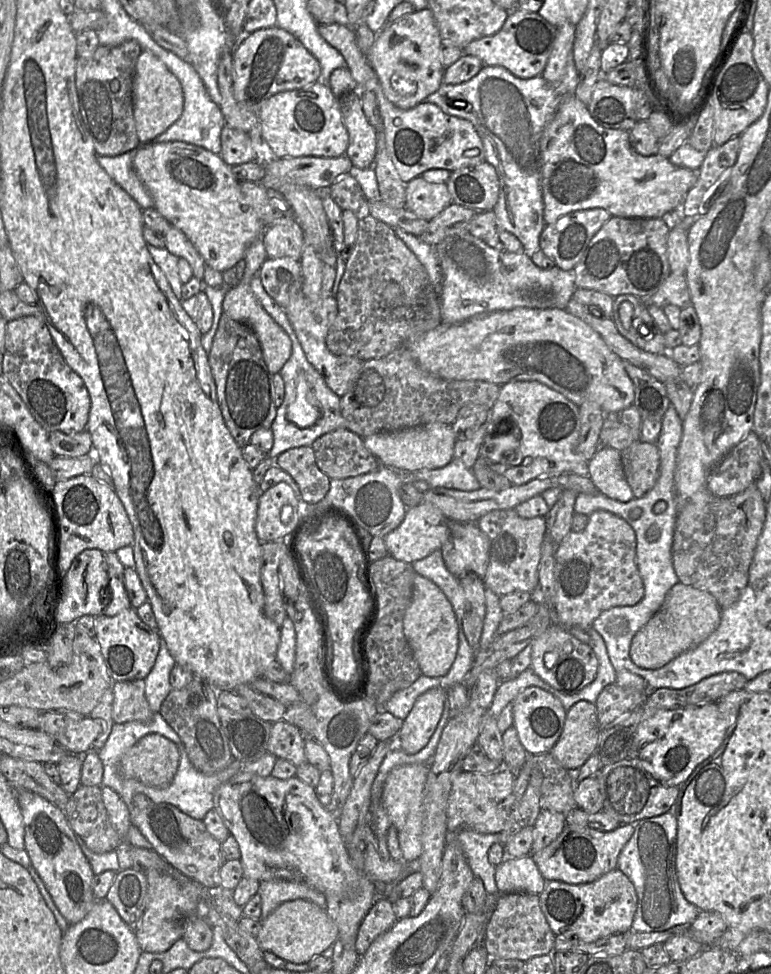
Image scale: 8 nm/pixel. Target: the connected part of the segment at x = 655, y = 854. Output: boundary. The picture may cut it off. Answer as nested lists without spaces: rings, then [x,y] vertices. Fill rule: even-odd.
[[[671,812],[645,818],[634,824],[634,833],[622,848],[617,868],[634,884],[637,910],[631,929],[660,932],[677,925],[691,925],[700,910],[683,895],[676,872],[677,819]]]

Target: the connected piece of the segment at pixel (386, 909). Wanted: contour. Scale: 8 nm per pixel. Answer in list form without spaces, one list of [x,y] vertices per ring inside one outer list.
[[[379,896],[365,916],[358,931],[355,948],[360,957],[378,936],[394,925],[396,920],[393,902],[384,896]]]

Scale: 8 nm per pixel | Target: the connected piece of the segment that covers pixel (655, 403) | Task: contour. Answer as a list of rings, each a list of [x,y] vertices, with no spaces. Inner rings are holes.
[[[625,363],[625,370],[634,384],[634,406],[642,419],[662,420],[671,405],[665,385],[641,368]]]

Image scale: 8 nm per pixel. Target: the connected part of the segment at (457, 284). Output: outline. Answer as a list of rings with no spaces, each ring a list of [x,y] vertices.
[[[401,228],[393,229],[428,273],[431,290],[440,297],[442,324],[460,323],[474,317],[518,307],[564,309],[576,290],[574,269],[565,271],[557,266],[541,269],[525,252],[499,251],[472,235],[467,228],[451,228],[450,234],[436,246],[422,242],[419,237],[409,234]]]

